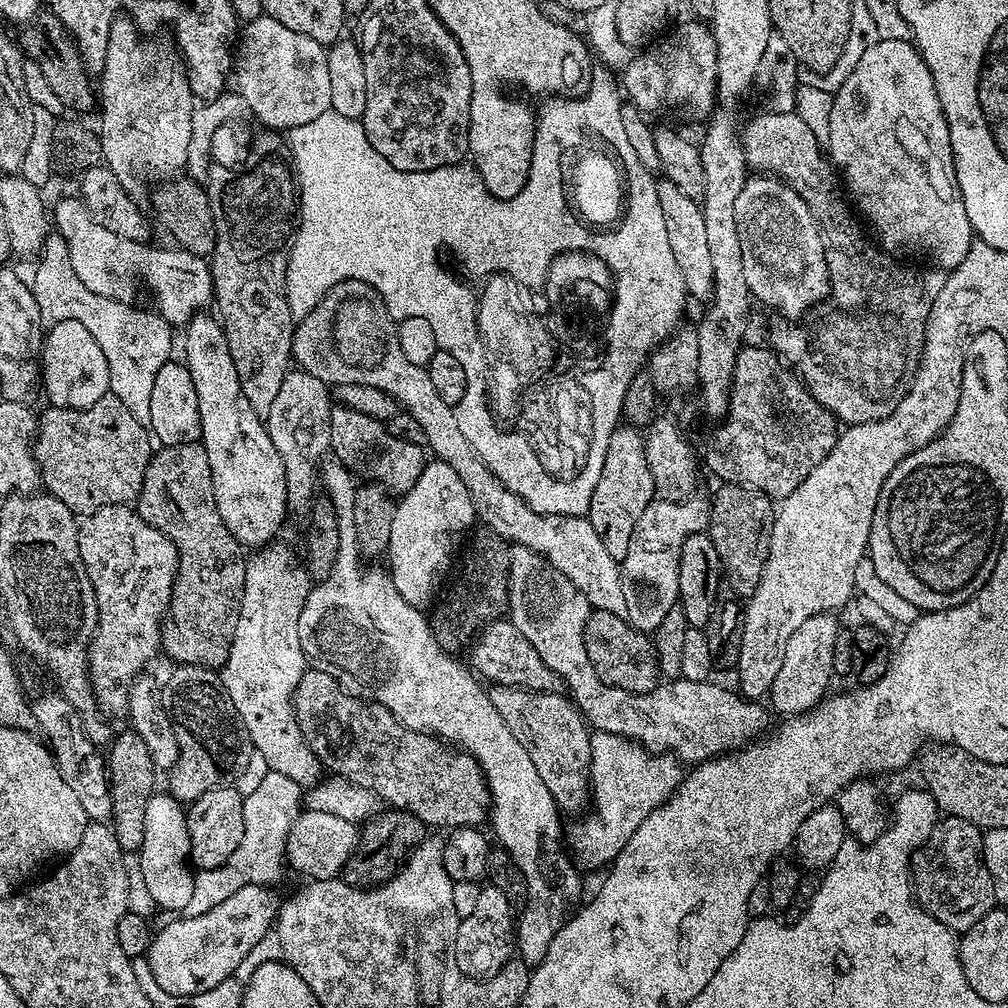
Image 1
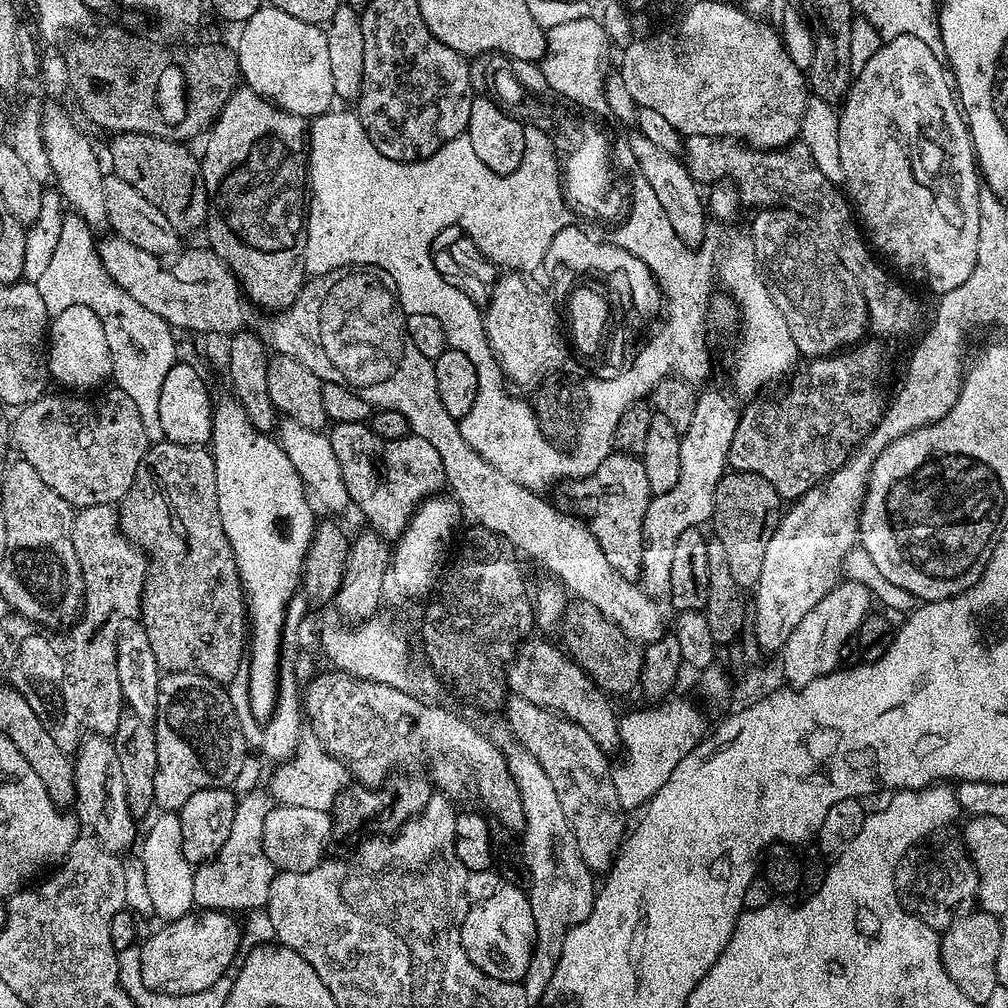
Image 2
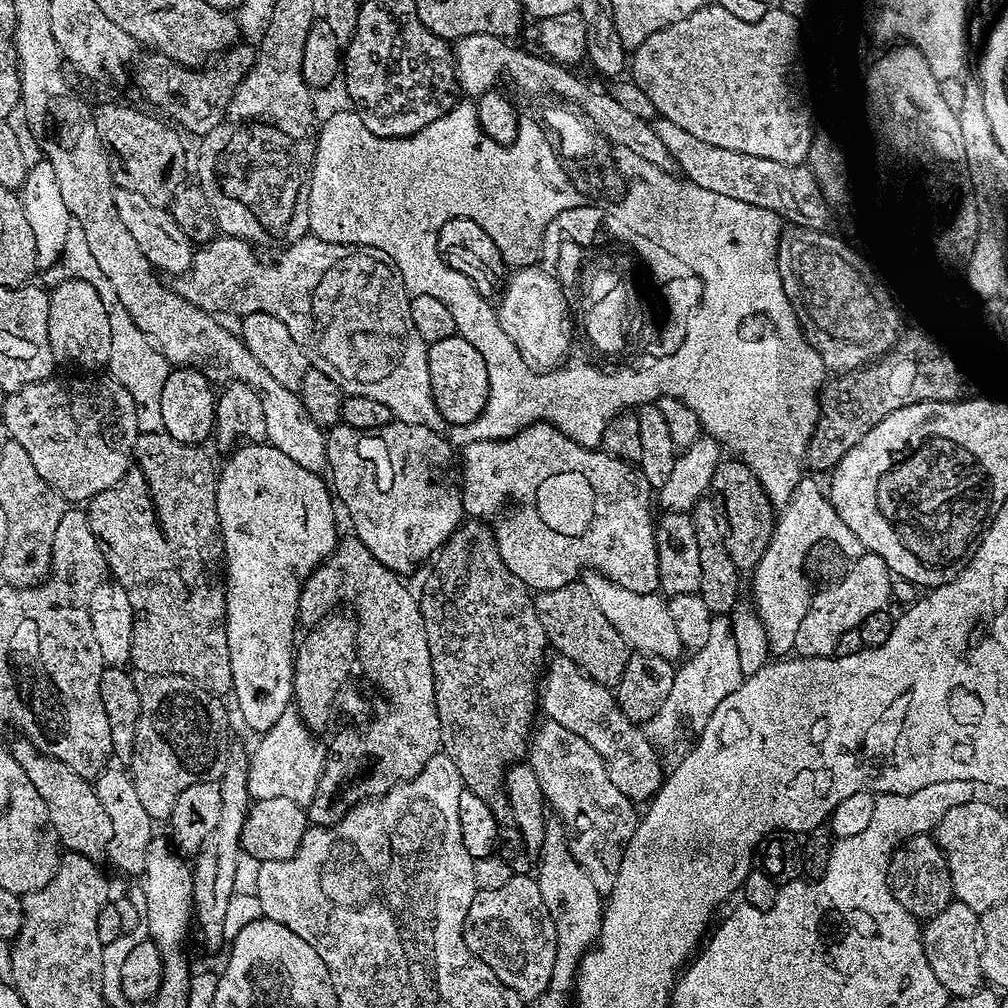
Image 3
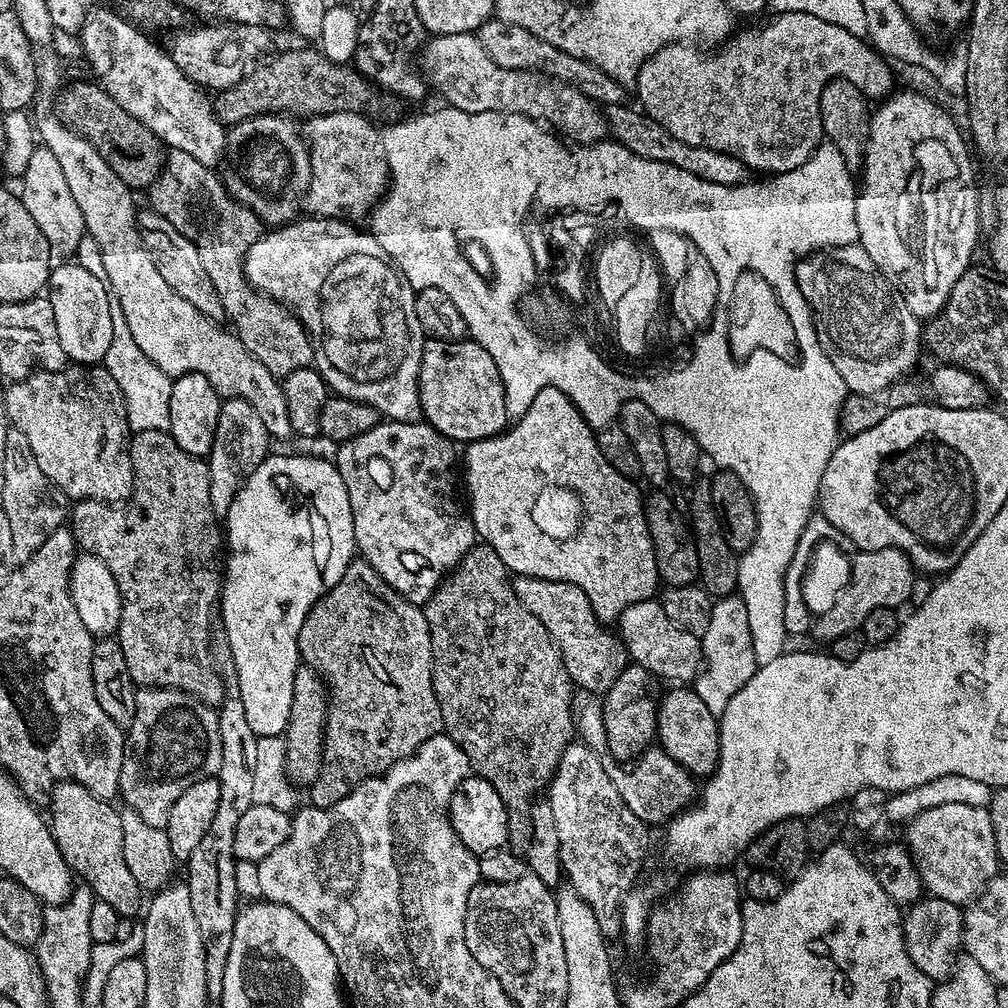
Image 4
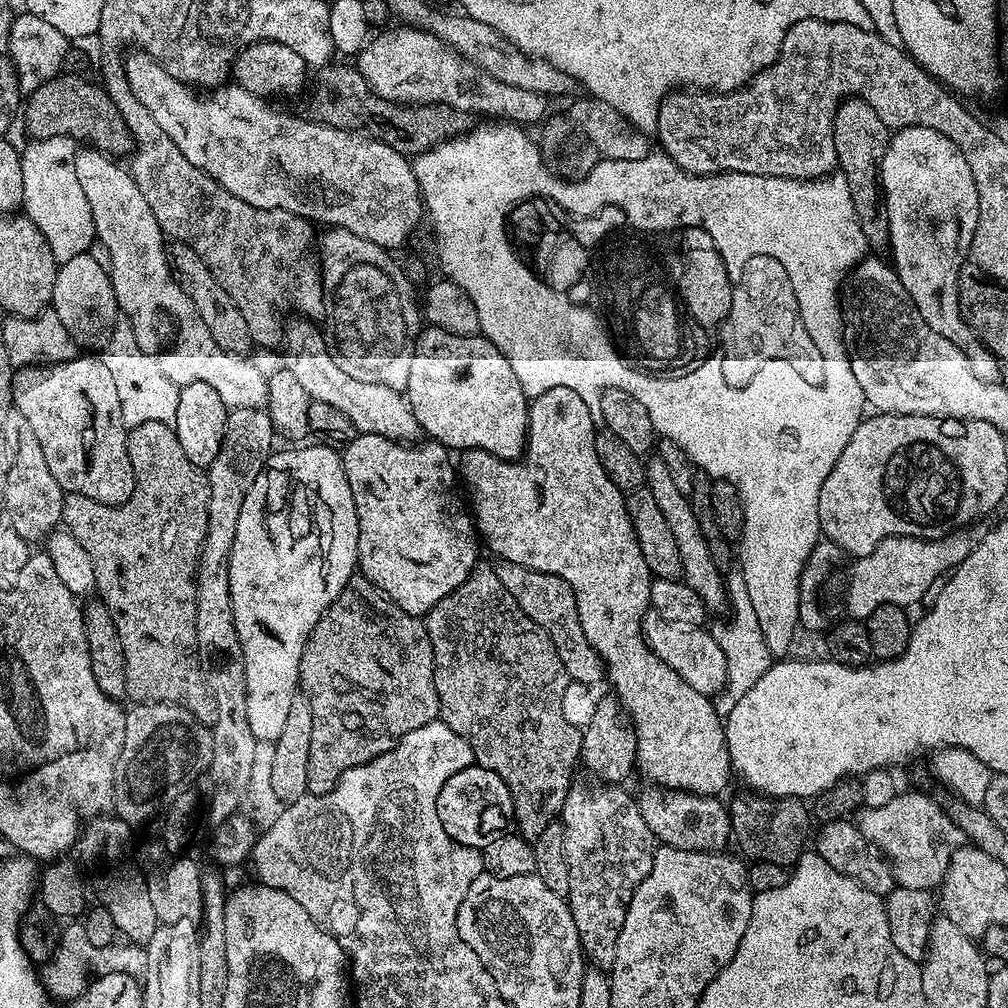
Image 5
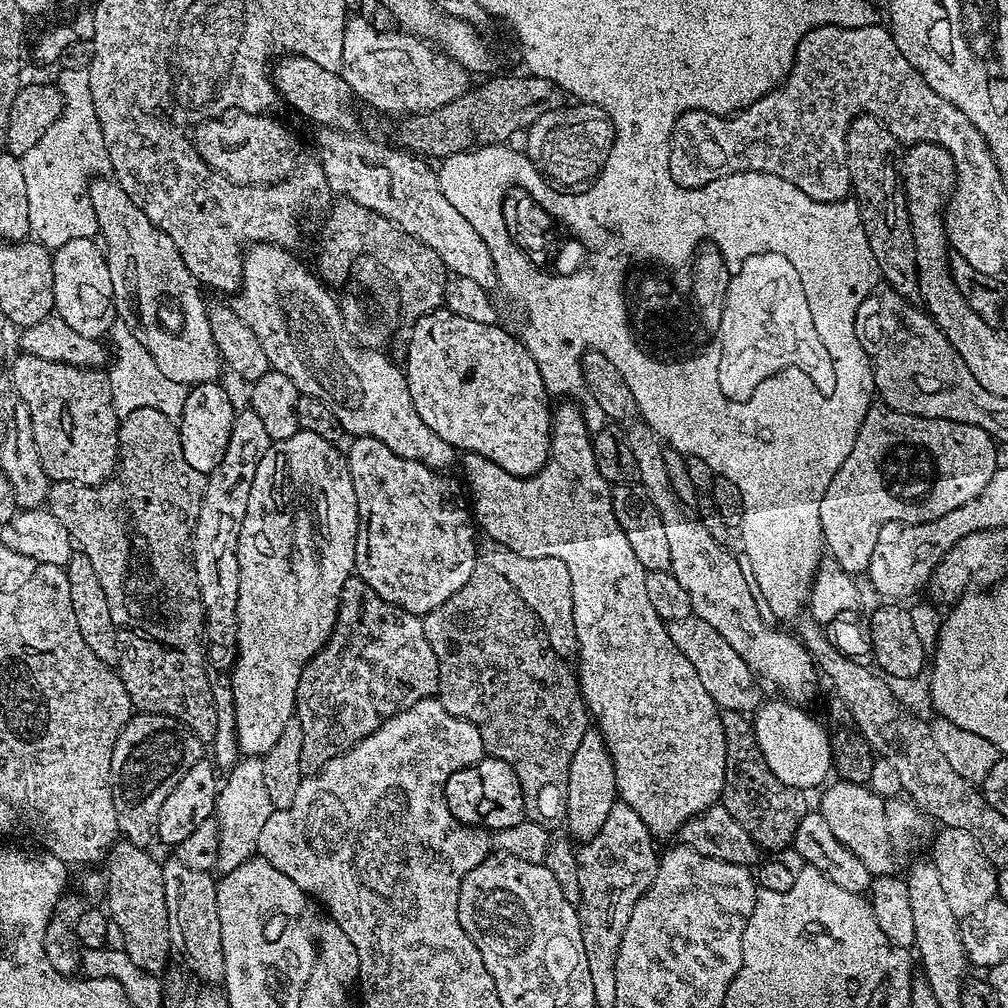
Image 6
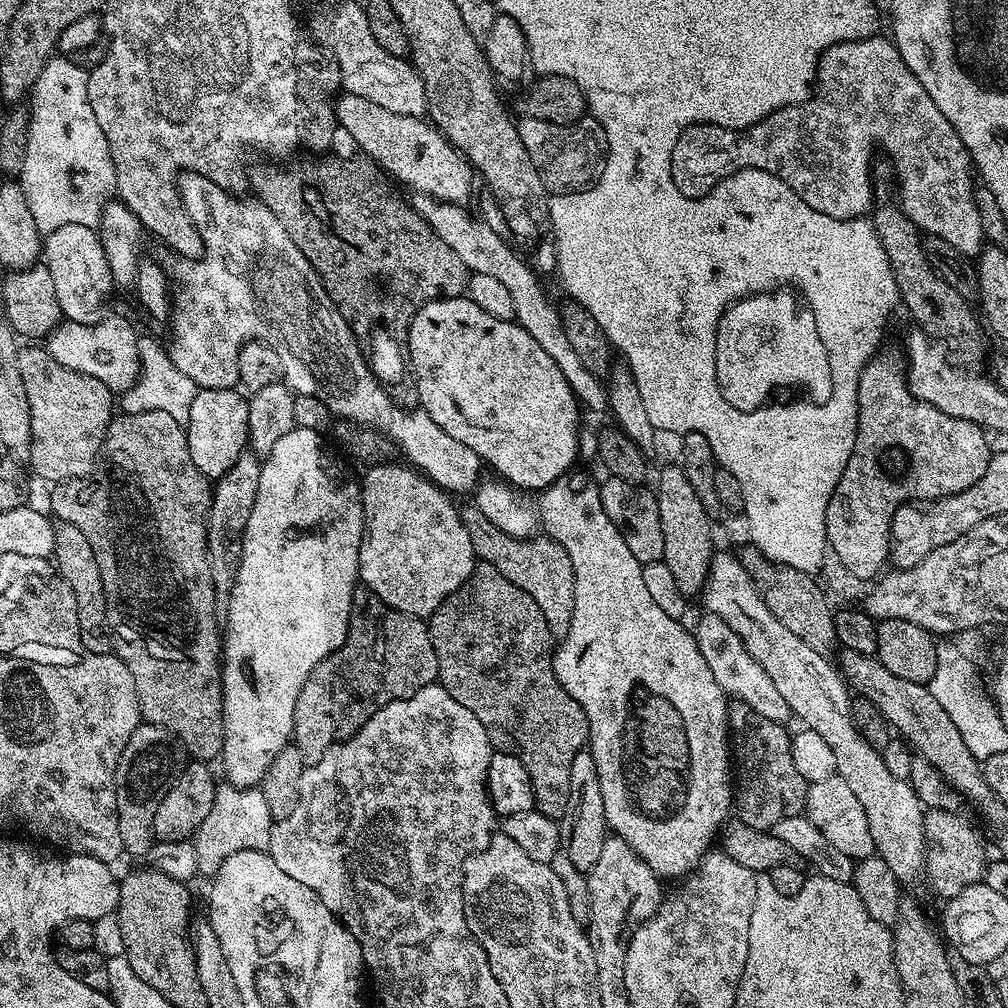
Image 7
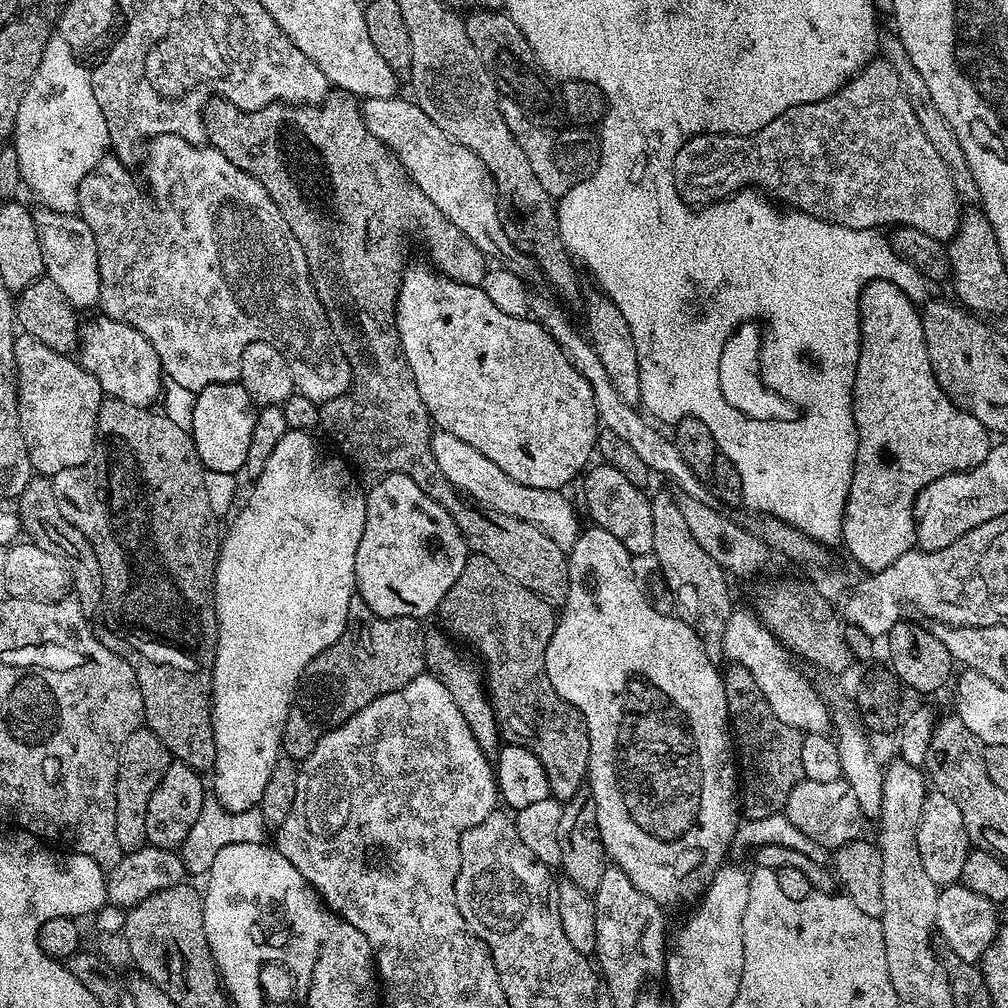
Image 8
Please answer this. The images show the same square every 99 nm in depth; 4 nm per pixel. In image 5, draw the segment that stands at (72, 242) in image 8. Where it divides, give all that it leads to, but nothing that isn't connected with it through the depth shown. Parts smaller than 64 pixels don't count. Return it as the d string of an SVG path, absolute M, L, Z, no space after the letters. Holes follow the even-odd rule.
M88 252L61 263L56 270L51 311L62 318L62 326L77 346L84 350L100 350L107 345L118 319L118 307L109 269Z

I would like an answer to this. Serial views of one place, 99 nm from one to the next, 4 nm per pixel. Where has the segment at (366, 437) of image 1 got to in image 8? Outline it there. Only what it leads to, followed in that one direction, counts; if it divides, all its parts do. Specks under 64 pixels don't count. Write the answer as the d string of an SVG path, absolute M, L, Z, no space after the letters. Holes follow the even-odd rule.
M390 473L390 475L375 481L367 489L366 526L362 530L362 542L358 542L358 554L354 554L354 574L356 575L356 592L366 602L366 606L370 606L370 610L374 610L374 614L417 618L425 618L424 616L430 615L431 612L433 615L439 609L442 598L446 598L446 590L450 590L450 586L454 586L454 582L458 582L458 574L462 574L462 566L466 566L469 555L468 543L464 541L464 536L458 530L454 518L441 504L434 502L434 498L430 498L430 494L426 494L426 490L422 490L422 486L418 486L418 482L414 482L414 478L406 478L406 474L402 473Z

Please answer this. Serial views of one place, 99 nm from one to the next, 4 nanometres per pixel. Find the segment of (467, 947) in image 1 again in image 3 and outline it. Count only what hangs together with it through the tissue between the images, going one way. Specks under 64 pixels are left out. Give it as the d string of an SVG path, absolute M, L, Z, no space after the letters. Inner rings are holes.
M513 874L510 882L506 882L506 886L501 886L498 890L477 891L466 914L464 941L472 955L482 958L482 962L486 962L486 966L490 966L490 970L498 974L507 988L518 993L521 1000L534 1002L550 986L556 957L556 931L546 910L546 902L542 902L542 890L538 890L538 882L531 875Z

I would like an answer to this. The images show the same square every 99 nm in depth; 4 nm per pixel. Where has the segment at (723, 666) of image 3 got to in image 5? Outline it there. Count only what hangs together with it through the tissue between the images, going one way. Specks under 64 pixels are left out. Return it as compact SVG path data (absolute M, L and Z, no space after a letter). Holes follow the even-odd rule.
M739 565L730 566L725 575L725 588L728 594L727 605L730 616L726 620L718 621L714 626L711 625L710 628L712 637L718 642L718 646L722 647L722 652L726 654L727 683L713 699L715 710L722 718L727 718L738 704L739 699L762 678L763 674L766 674L766 670L771 668L774 663L774 657L766 646L759 619L746 591L745 579L742 578Z

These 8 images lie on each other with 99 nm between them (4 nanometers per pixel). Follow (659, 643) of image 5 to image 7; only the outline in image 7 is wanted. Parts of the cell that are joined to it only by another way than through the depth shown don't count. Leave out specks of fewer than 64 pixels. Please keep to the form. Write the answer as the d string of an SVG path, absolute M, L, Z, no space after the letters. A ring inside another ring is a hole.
M704 614L701 617L696 628L694 627L698 650L702 650L702 658L706 658L706 666L710 666L714 682L718 682L725 696L732 700L740 700L746 706L750 706L754 714L762 714L762 718L770 718L777 722L787 721L790 713L786 706L786 698L778 694L770 674L766 674L766 670L762 670L762 666L758 666L754 658L750 658L738 634L734 634L734 630L730 630L730 626L726 626L726 622L722 622L717 616Z

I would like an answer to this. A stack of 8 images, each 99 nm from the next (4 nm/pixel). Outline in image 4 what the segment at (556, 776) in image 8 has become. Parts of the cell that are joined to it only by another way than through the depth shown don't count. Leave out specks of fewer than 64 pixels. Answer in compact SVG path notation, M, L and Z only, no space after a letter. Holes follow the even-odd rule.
M477 542L458 561L422 607L430 626L432 685L442 710L443 731L464 751L469 769L498 790L508 815L506 847L527 857L534 834L532 806L537 803L536 795L552 783L566 746L574 740L574 685L566 674L558 646L554 646L546 626L518 602L508 568L483 542Z

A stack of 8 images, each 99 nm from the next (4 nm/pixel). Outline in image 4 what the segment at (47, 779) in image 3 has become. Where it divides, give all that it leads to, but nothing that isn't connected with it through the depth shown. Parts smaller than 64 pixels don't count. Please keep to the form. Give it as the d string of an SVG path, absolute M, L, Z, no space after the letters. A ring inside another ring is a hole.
M61 780L52 789L50 799L52 799L52 816L50 815L52 836L56 839L58 850L62 850L62 858L66 858L68 867L79 879L80 876L84 879L81 881L91 888L95 899L114 906L114 910L121 918L128 918L136 911L139 913L142 908L142 900L140 904L142 885L134 882L134 874L130 874L130 869L126 866L126 858L122 856L122 818L118 808L115 808L117 805L90 794L90 790L86 790L86 786L73 780Z

